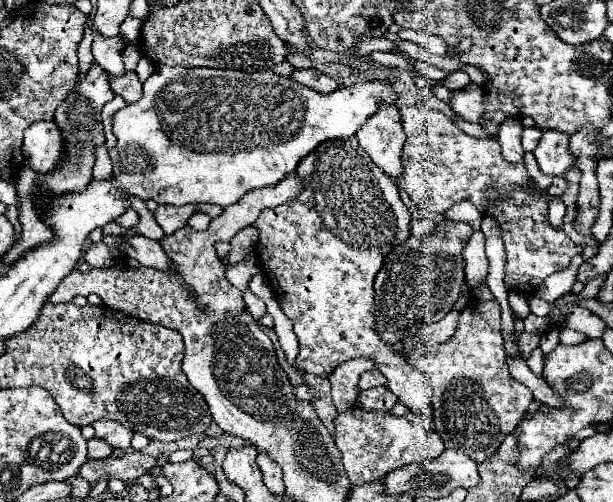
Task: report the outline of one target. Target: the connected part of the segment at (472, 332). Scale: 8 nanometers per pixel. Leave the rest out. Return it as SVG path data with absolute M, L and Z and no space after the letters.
M481 299L471 301L461 313L461 319L453 337L443 345L439 345L433 357L409 359L409 363L419 371L423 371L431 383L433 425L435 429L439 429L439 435L443 437L445 447L473 447L473 455L477 455L475 457L477 463L485 461L491 453L499 449L505 435L517 427L529 403L533 401L531 391L525 385L519 385L519 381L515 381L507 373L503 333L501 333L501 307L497 301L481 301Z

